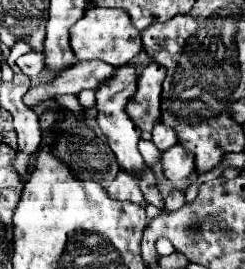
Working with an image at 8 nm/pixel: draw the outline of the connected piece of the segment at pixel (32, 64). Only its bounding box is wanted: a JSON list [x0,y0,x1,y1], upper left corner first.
[17,53,43,75]

